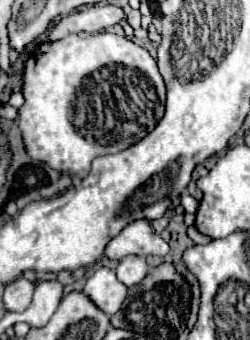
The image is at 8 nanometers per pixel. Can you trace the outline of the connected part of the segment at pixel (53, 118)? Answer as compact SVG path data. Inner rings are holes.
M110 32L70 34L58 42L38 44L26 60L22 94L24 104L18 110L18 122L28 154L62 174L80 178L88 176L96 156L122 152L148 136L162 120L166 100L166 88L156 60L126 36Z

